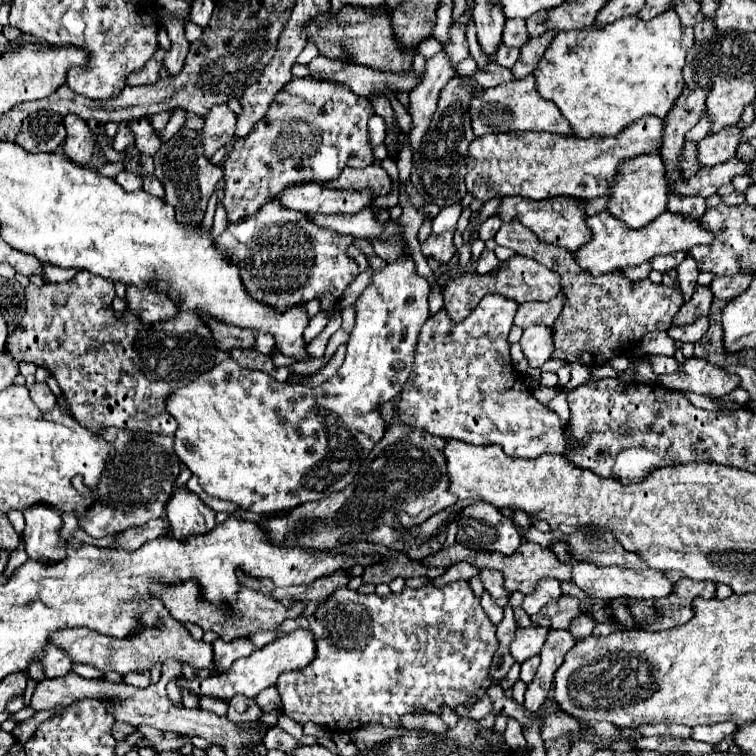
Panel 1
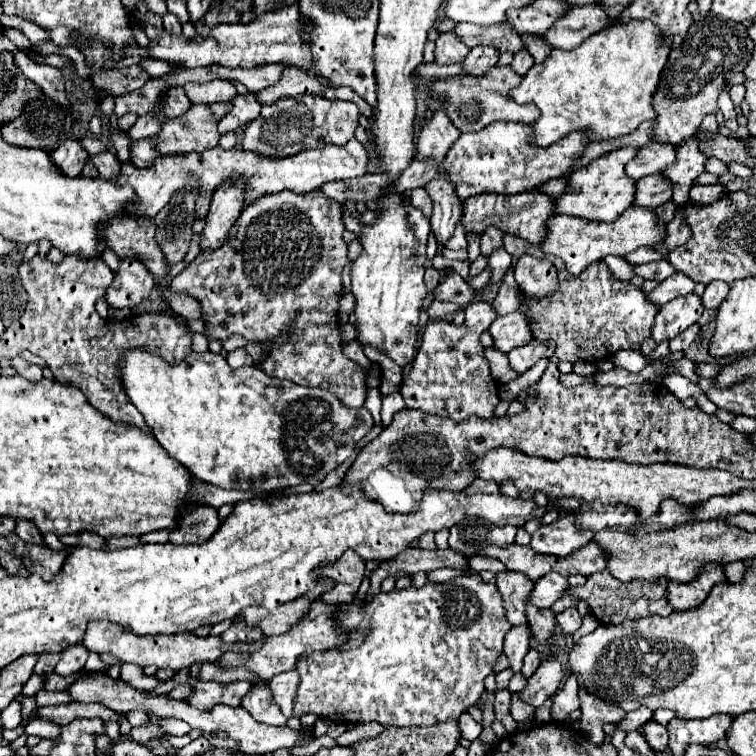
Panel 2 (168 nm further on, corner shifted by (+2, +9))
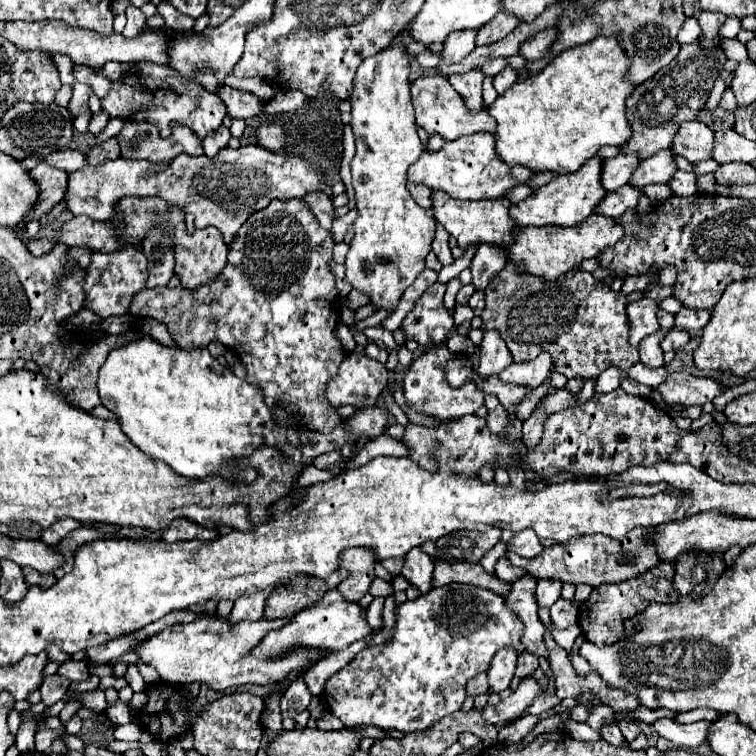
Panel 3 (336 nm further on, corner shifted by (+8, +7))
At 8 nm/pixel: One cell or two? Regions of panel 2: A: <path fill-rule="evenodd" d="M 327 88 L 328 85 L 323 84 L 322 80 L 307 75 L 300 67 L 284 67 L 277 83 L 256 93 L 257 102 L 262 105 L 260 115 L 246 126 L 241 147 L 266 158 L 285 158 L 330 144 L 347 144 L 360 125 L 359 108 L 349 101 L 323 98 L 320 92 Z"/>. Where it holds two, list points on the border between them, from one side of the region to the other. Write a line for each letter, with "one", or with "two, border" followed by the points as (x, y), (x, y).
A: two, border (319, 94), (304, 92), (298, 95), (281, 97), (262, 106)

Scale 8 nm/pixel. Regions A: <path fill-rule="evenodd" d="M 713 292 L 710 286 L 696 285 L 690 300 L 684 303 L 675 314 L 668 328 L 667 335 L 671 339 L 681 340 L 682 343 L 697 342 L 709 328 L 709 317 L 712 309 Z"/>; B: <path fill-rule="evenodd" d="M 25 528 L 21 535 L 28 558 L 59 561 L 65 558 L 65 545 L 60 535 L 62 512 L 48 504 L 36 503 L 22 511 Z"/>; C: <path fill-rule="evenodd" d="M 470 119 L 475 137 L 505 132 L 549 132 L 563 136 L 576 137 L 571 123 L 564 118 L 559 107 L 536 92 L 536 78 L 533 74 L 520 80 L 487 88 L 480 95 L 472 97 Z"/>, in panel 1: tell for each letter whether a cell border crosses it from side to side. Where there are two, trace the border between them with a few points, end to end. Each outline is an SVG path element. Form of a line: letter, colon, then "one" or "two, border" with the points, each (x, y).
A: two, border (707, 316), (700, 315), (693, 321), (681, 325), (679, 323), (672, 323)
B: one
C: one

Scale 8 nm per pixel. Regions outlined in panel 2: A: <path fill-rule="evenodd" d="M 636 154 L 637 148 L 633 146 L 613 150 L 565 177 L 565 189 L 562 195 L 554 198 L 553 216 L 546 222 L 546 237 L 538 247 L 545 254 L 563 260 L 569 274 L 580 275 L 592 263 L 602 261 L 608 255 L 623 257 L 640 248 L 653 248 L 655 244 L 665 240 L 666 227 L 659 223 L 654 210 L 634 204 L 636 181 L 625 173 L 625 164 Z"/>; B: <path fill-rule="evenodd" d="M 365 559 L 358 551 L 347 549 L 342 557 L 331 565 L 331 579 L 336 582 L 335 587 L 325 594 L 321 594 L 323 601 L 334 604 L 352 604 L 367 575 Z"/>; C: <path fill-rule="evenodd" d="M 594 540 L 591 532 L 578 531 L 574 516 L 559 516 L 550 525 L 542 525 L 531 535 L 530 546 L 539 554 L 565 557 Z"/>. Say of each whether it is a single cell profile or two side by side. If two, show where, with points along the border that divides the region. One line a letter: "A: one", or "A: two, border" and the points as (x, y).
A: two, border (633, 203), (615, 220), (610, 221), (589, 220), (569, 214), (553, 216)
B: one
C: one

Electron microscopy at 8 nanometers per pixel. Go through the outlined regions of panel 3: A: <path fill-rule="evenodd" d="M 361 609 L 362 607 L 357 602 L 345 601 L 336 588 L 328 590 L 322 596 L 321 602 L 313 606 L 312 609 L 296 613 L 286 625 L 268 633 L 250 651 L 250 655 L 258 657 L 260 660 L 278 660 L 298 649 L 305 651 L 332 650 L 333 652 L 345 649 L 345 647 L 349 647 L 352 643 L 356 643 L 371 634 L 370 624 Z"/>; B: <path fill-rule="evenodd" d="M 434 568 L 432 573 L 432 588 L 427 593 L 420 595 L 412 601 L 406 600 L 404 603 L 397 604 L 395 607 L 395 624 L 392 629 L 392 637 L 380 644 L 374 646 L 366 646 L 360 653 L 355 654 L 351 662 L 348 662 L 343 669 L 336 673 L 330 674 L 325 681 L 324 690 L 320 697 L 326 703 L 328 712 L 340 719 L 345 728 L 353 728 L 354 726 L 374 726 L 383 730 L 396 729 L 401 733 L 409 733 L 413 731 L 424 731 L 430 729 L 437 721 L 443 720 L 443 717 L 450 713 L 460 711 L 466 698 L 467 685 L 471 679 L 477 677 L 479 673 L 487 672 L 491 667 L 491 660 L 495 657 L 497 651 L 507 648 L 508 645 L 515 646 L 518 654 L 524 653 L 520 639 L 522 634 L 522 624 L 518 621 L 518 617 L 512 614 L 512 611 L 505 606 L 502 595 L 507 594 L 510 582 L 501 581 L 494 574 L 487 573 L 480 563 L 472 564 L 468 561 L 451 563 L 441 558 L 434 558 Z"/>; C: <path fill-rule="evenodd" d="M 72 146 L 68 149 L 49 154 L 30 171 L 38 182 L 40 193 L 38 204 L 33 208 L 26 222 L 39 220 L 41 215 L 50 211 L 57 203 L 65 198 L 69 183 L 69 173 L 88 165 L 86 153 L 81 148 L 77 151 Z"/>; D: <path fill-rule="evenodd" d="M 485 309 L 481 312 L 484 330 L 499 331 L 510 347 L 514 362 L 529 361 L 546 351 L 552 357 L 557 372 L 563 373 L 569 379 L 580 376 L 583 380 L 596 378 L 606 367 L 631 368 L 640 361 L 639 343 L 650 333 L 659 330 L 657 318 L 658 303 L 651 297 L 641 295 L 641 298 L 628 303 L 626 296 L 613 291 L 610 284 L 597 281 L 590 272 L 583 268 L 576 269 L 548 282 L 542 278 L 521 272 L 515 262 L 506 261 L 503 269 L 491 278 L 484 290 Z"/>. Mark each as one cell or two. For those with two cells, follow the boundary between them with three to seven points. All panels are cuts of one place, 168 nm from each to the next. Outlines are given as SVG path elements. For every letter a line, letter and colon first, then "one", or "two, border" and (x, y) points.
A: one
B: two, border (432, 587), (449, 582), (467, 582), (482, 588), (488, 588), (501, 596)
C: two, border (43, 161), (62, 168), (68, 173)
D: two, border (628, 303), (626, 305), (629, 324), (627, 340), (632, 346), (637, 348)

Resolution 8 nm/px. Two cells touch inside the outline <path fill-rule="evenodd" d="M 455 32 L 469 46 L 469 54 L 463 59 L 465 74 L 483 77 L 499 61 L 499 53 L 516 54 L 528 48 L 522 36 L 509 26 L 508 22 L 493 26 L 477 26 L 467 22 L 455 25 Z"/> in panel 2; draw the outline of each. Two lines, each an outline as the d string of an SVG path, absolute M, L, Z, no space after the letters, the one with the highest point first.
M461 22L454 28L452 32L455 32L469 48L480 45L491 46L500 54L505 51L516 54L528 48L522 36L517 35L508 22L493 26L477 26Z
M475 46L470 48L469 54L463 59L465 74L470 77L483 77L499 61L499 53L491 46Z

